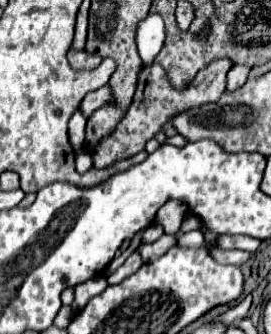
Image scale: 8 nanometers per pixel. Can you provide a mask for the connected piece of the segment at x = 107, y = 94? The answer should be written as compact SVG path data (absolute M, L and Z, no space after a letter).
M105 85L105 87L101 87L101 89L97 89L97 91L93 91L93 93L89 93L89 95L85 95L85 99L81 101L81 113L86 118L89 118L93 111L97 111L97 109L101 109L103 105L107 105L107 103L111 103L111 101L115 101L113 99L113 93L111 93L111 89L109 89L109 85Z

